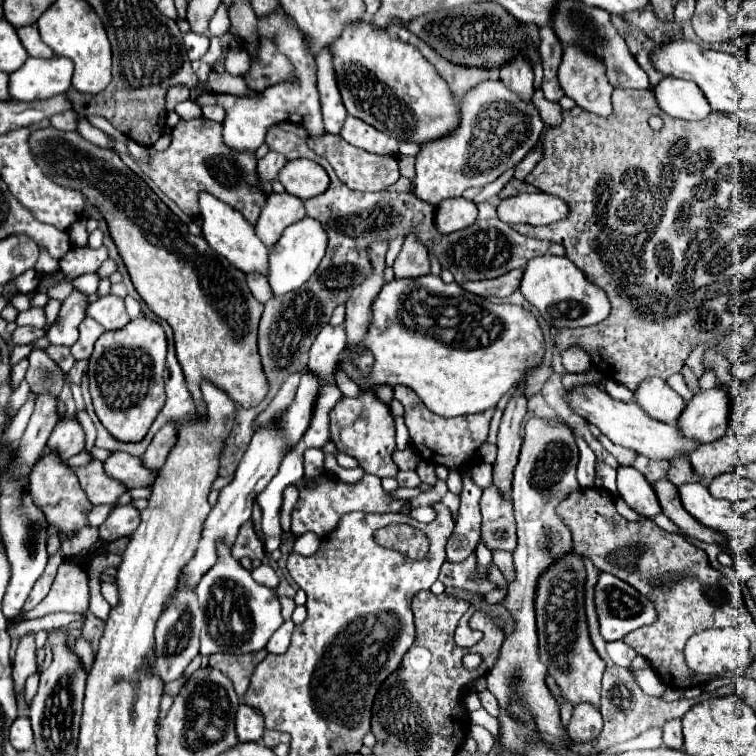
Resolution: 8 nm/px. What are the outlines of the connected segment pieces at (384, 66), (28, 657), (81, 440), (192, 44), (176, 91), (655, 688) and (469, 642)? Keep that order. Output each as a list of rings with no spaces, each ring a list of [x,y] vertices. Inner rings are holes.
[[[359,20],[351,22],[341,36],[333,42],[333,68],[337,86],[343,98],[343,104],[347,112],[355,118],[361,118],[363,122],[375,126],[377,130],[383,130],[391,134],[391,138],[399,142],[427,142],[431,138],[441,138],[447,134],[447,130],[455,128],[455,122],[459,122],[459,106],[447,86],[447,82],[439,76],[439,72],[425,60],[425,56],[411,44],[391,38],[391,34],[385,28],[375,28],[373,24]]]
[[[25,634],[17,648],[17,656],[13,662],[13,682],[15,682],[15,696],[23,692],[25,680],[37,672],[35,662],[35,640],[33,634]]]
[[[65,418],[55,426],[47,448],[59,454],[61,460],[69,460],[71,456],[79,454],[85,448],[85,432],[79,426],[77,418]]]
[[[187,32],[185,34],[185,48],[187,48],[187,54],[191,60],[199,60],[209,48],[209,38],[201,36],[201,34]]]
[[[173,86],[167,90],[167,110],[173,110],[177,102],[183,102],[183,100],[189,100],[191,98],[191,90],[187,86]]]
[[[631,668],[631,672],[633,672],[635,680],[639,682],[639,686],[641,686],[647,694],[651,694],[651,696],[661,696],[661,694],[665,692],[663,682],[659,680],[659,676],[655,674],[653,668],[643,668],[643,670],[633,670],[633,668]]]
[[[471,606],[468,612],[464,613],[455,630],[454,640],[460,647],[471,647],[482,639],[482,632],[472,630],[469,626],[469,620],[474,612],[475,608]]]

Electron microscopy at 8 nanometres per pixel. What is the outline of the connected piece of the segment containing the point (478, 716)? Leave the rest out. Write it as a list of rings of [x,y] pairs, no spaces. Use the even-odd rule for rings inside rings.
[[[475,710],[475,712],[471,712],[469,714],[469,718],[471,718],[471,724],[479,724],[479,726],[483,726],[483,728],[489,728],[489,732],[497,738],[499,736],[499,722],[497,722],[497,718],[495,716],[491,716],[487,710]]]

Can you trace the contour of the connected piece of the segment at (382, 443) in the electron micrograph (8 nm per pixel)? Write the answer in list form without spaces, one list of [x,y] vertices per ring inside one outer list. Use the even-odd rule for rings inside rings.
[[[361,388],[359,398],[341,398],[341,402],[329,412],[329,430],[331,430],[331,442],[341,450],[343,454],[349,454],[357,458],[359,466],[375,474],[379,478],[385,476],[397,476],[397,466],[391,460],[391,454],[395,450],[395,422],[389,412],[389,406],[377,400],[373,390]]]

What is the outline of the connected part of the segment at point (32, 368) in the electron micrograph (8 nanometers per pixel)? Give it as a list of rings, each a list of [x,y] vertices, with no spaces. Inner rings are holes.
[[[39,348],[31,350],[29,354],[29,370],[25,380],[31,386],[31,392],[37,396],[41,392],[49,392],[51,396],[59,396],[63,384],[65,384],[65,374],[61,368]]]

